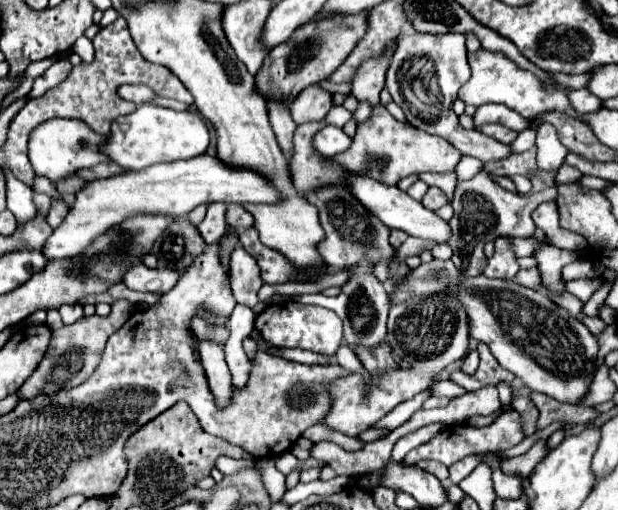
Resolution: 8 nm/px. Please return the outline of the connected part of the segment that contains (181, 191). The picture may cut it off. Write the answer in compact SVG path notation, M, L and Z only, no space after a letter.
M201 154L199 158L177 160L167 164L149 166L145 170L125 172L113 178L89 182L81 192L77 192L75 202L69 208L67 218L43 246L47 260L71 258L77 256L93 238L101 236L109 226L123 222L133 214L165 214L165 216L187 216L195 206L203 202L223 202L223 204L243 204L243 202L277 202L281 198L269 182L259 174L249 170L235 172L231 166L225 166L215 156Z

